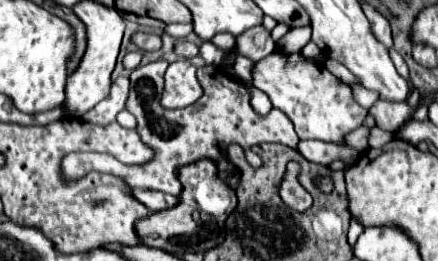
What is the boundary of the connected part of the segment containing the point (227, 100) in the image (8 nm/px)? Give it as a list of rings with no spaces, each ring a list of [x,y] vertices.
[[[156,60],[146,66],[138,66],[130,74],[130,96],[126,100],[126,110],[132,112],[138,120],[136,132],[140,134],[142,142],[154,150],[154,158],[140,166],[128,166],[105,153],[70,153],[62,160],[62,172],[68,176],[68,180],[82,178],[84,174],[96,170],[122,178],[130,188],[158,190],[178,196],[182,192],[182,184],[178,182],[176,168],[182,164],[190,164],[198,158],[210,158],[218,164],[220,179],[232,189],[236,189],[240,173],[227,156],[228,144],[254,146],[262,142],[278,142],[290,148],[298,146],[298,136],[286,114],[282,114],[280,110],[272,110],[266,118],[258,116],[250,106],[250,90],[246,88],[246,84],[238,82],[234,76],[228,76],[222,70],[214,70],[214,66],[198,68],[198,78],[204,88],[204,96],[194,102],[194,106],[178,110],[158,106],[158,88],[164,88],[166,68],[166,60]]]

